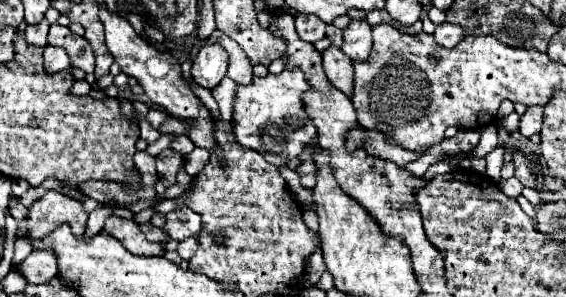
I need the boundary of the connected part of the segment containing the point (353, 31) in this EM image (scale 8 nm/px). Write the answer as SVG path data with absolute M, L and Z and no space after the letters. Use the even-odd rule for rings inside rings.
M350 20L344 30L342 52L350 60L366 60L372 48L372 28L366 20Z

